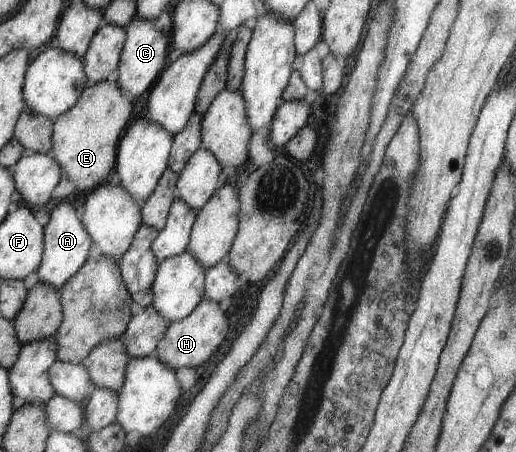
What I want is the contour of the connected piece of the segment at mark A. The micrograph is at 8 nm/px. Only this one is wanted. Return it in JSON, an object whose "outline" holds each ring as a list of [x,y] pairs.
{"outline":[[[60,202],[56,208],[50,208],[50,211],[45,228],[45,260],[35,274],[35,280],[50,283],[59,290],[89,260],[94,244],[83,220],[78,218],[78,212],[70,202]]]}

